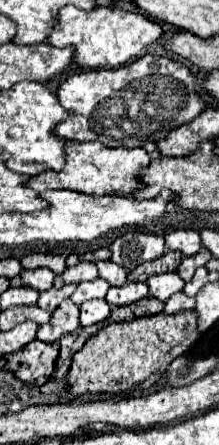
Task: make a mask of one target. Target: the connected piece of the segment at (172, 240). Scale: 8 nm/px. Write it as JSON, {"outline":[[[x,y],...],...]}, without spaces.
{"outline":[[[185,229],[185,231],[171,231],[165,235],[165,247],[169,251],[181,251],[183,257],[193,257],[201,249],[199,231]]]}

